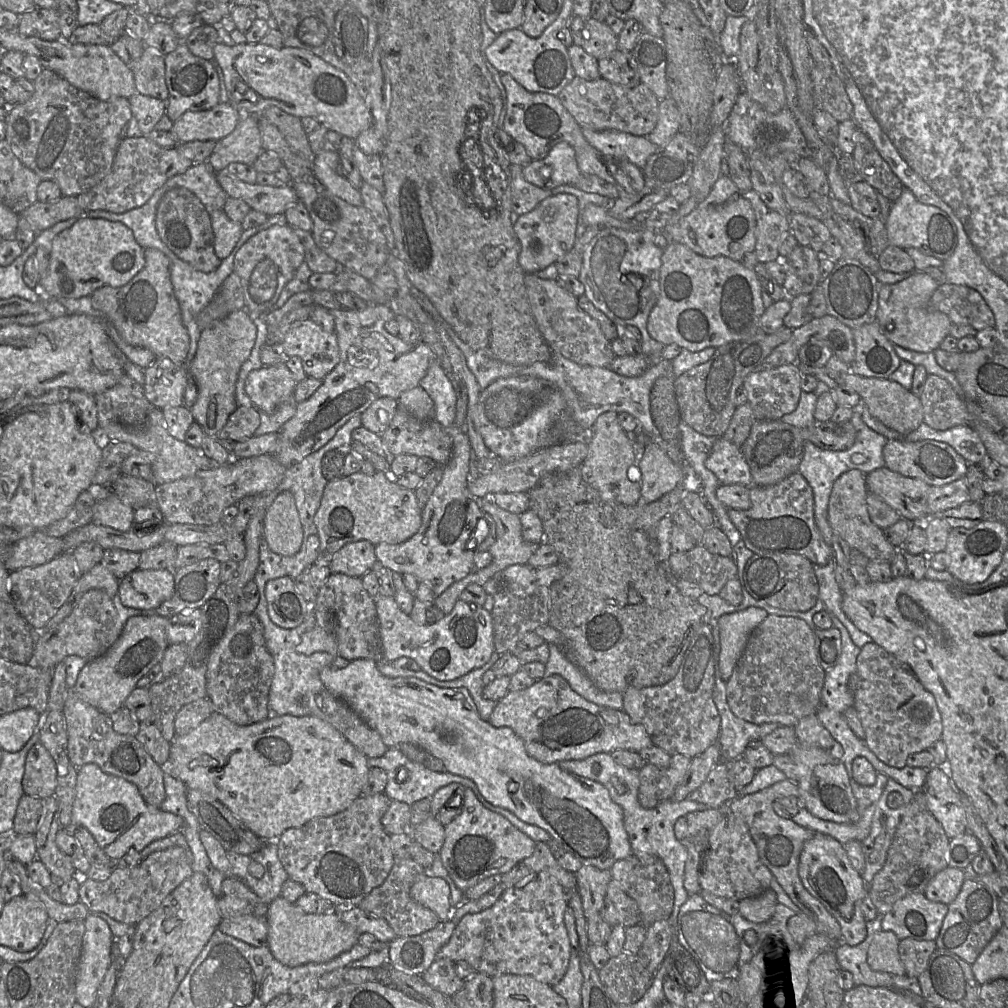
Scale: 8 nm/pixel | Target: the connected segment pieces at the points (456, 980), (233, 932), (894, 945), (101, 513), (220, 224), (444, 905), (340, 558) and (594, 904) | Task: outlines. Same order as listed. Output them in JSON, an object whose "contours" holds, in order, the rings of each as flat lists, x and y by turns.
{"contours":[[[437,958,421,976,435,990,451,997,463,987,465,981,457,976,455,962,447,958]],[[243,915,223,919,219,929,225,934,260,947,268,940,268,922,266,916]],[[891,931,874,932,867,951,870,968,879,972,906,975,898,952,899,942,900,939]],[[114,493,99,500,93,510,92,523,127,532,134,525,134,509,125,505]],[[223,209,215,210,210,215,215,236,215,253,220,260,223,260,231,254,244,229,241,223,229,219]],[[424,873,410,889,411,898,432,910,441,921,452,919,451,891,446,881]],[[360,540,344,545,336,552,329,567,332,573,362,578,372,570,376,561,375,545]],[[583,864,575,875,586,918,600,914,608,884,612,880,611,871]]]}

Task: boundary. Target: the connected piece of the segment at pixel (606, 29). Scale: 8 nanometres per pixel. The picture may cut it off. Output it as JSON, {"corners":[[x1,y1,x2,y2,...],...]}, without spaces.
{"corners":[[588,17,581,47,594,58,603,59,618,49,618,36,605,22]]}

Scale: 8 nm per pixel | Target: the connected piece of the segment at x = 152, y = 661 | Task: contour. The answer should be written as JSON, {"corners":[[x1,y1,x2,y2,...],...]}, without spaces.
{"corners":[[132,616,124,624,118,640,102,656,88,661,80,670,76,683,71,690,84,702,98,709,100,712,113,716,124,705,129,694,136,688,136,684,156,664,160,663,169,644,166,636,168,618,163,616]]}

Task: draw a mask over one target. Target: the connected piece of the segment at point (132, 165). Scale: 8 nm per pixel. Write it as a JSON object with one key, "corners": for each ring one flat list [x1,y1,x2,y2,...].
{"corners":[[147,135,125,137,120,142,108,175,89,191,76,196,78,205,84,212,93,210,127,212,144,205,168,179,184,173,193,164,194,162,176,146,170,148,159,146]]}

